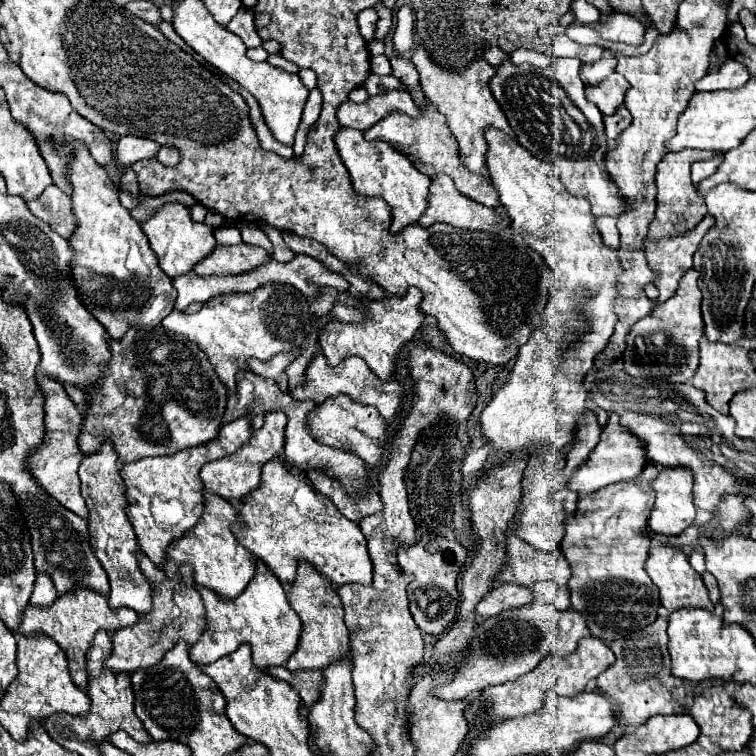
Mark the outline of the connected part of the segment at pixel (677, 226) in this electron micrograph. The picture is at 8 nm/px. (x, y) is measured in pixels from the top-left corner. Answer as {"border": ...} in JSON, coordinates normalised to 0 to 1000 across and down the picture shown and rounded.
{"border":[[[903,197],[898,202],[882,202],[874,216],[869,218],[866,245],[869,245],[869,274],[864,292],[858,298],[857,315],[868,319],[877,311],[906,311],[917,306],[925,292],[933,287],[935,274],[930,263],[917,253],[914,238],[914,218],[927,210],[943,208],[948,200],[922,200],[922,197]]]}

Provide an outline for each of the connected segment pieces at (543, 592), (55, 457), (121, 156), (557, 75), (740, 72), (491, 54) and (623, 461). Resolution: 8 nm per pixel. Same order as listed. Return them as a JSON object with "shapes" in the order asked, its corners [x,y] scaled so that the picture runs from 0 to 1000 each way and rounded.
{"shapes":[[[[710,769],[705,776],[705,787],[710,795],[721,795],[721,798],[729,798],[734,792],[734,779],[737,774],[731,769]]],[[[49,496],[49,507],[60,522],[60,581],[49,591],[49,597],[38,604],[38,623],[44,631],[49,631],[52,642],[73,657],[83,671],[104,681],[107,687],[118,687],[118,676],[112,671],[112,663],[107,657],[107,639],[102,620],[107,615],[107,597],[104,597],[104,570],[110,565],[110,546],[99,538],[99,533],[86,520],[86,512],[75,504],[67,504],[65,499]]],[[[165,179],[155,189],[152,216],[171,221],[171,218],[176,218],[179,213],[187,213],[187,210],[202,210],[210,202],[210,197],[213,197],[213,192],[208,187]]],[[[731,78],[724,91],[710,91],[700,83],[679,86],[676,81],[665,81],[649,102],[647,115],[671,152],[684,187],[705,208],[729,216],[747,250],[782,269],[782,282],[787,287],[816,287],[827,279],[827,266],[800,226],[798,208],[803,202],[803,181],[798,176],[798,152],[774,131],[766,89],[769,81],[763,78]]],[[[962,78],[954,91],[935,97],[925,110],[919,110],[922,120],[951,120],[951,118],[975,118],[991,107],[991,94],[983,83],[972,78]]],[[[644,62],[642,67],[639,67],[639,78],[647,83],[647,86],[660,86],[665,78],[671,78],[673,73],[671,70],[665,70],[660,62]]],[[[808,546],[806,557],[795,573],[795,583],[790,586],[790,591],[779,599],[776,610],[771,610],[753,631],[750,644],[766,655],[779,655],[800,642],[808,639],[819,639],[819,636],[832,636],[840,634],[851,618],[856,615],[856,602],[851,599],[851,586],[843,578],[835,578],[835,573],[829,573],[829,567],[824,567],[819,562],[819,549]]]]}

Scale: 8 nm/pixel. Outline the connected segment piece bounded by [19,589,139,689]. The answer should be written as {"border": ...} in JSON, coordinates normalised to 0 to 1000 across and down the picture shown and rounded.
{"border":[[[104,779],[104,784],[91,784],[89,790],[73,792],[70,800],[65,803],[44,803],[36,800],[30,811],[30,821],[25,829],[25,837],[33,843],[44,843],[44,837],[57,837],[67,843],[89,866],[91,872],[91,885],[97,903],[107,911],[115,909],[115,882],[112,882],[112,866],[120,858],[123,843],[128,835],[139,832],[142,837],[152,837],[155,832],[163,829],[176,829],[184,821],[184,813],[173,806],[144,806],[142,790],[131,784],[120,784],[118,779]]]}

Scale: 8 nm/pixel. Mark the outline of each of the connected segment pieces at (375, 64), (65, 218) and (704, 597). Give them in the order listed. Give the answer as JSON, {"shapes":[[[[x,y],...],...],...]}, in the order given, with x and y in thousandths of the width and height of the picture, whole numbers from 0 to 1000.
{"shapes":[[[[509,73],[491,75],[491,94],[493,94],[493,97],[499,97],[499,99],[515,99],[515,97],[517,97],[515,78],[512,78]]],[[[65,245],[49,266],[38,266],[36,274],[46,287],[60,292],[73,308],[91,316],[102,303],[102,290],[94,274],[94,263],[73,245]]],[[[877,721],[861,724],[853,753],[861,761],[864,771],[872,776],[872,795],[885,811],[898,806],[925,806],[925,803],[943,808],[943,798],[938,795],[938,784],[927,769],[927,761],[917,755],[917,750],[911,747],[911,737],[901,726],[877,724]]]]}

